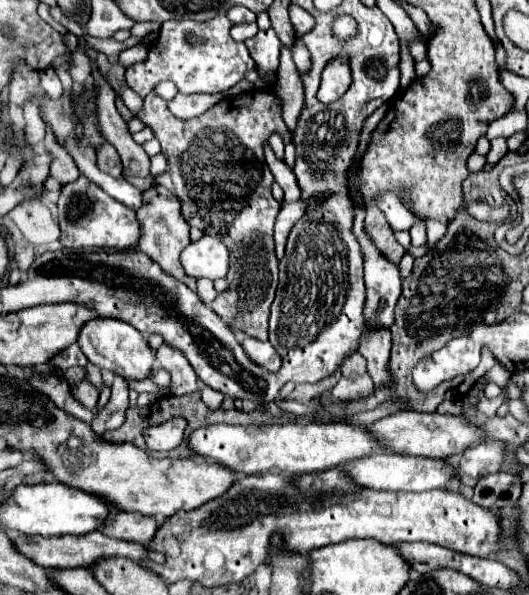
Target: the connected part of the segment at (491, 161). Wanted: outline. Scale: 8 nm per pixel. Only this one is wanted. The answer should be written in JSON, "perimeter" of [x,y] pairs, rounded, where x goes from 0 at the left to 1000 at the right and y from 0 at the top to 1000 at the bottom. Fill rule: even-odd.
{"perimeter":[[[945,230],[945,234],[934,234],[930,237],[930,250],[922,257],[922,277],[938,277],[953,261],[960,257],[960,247],[957,247],[957,230]]]}

